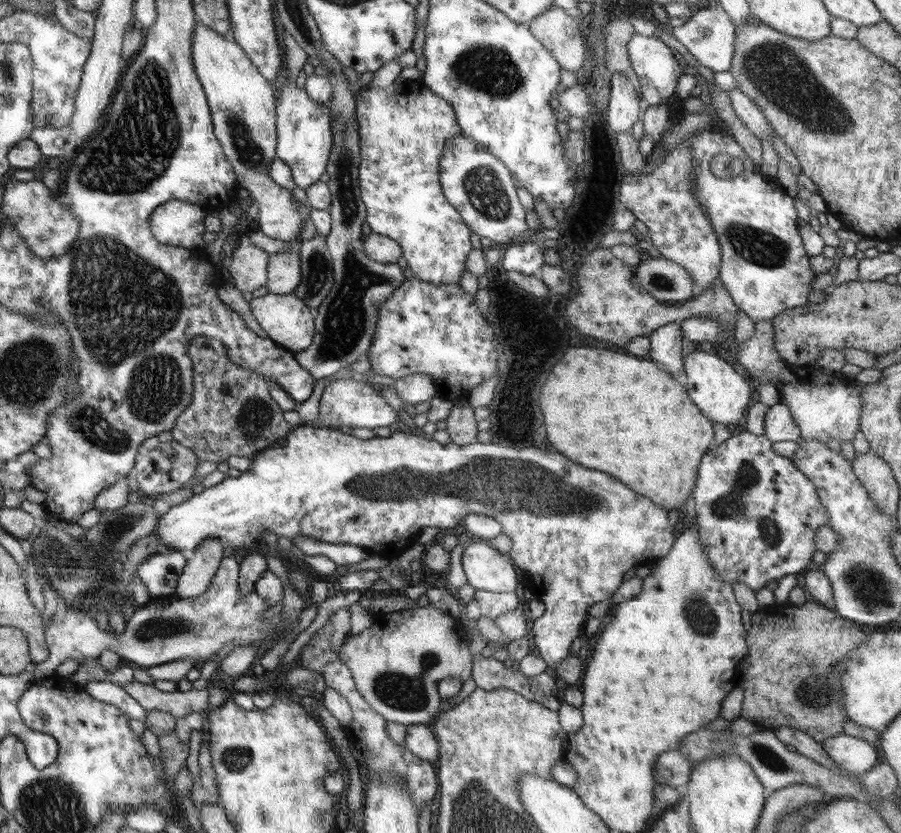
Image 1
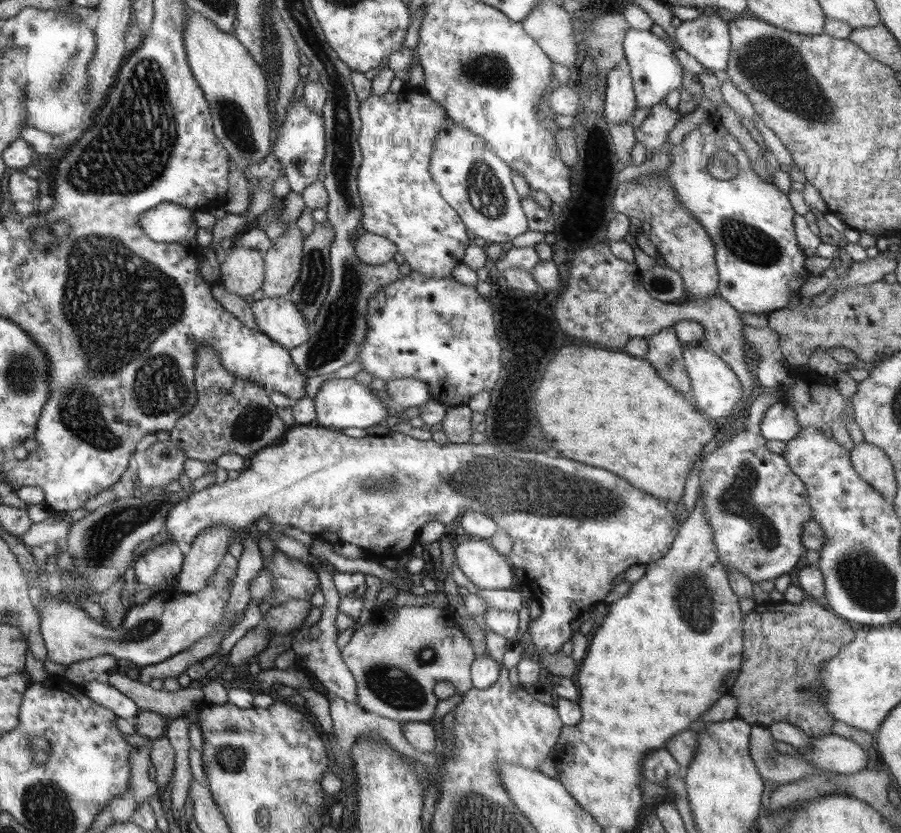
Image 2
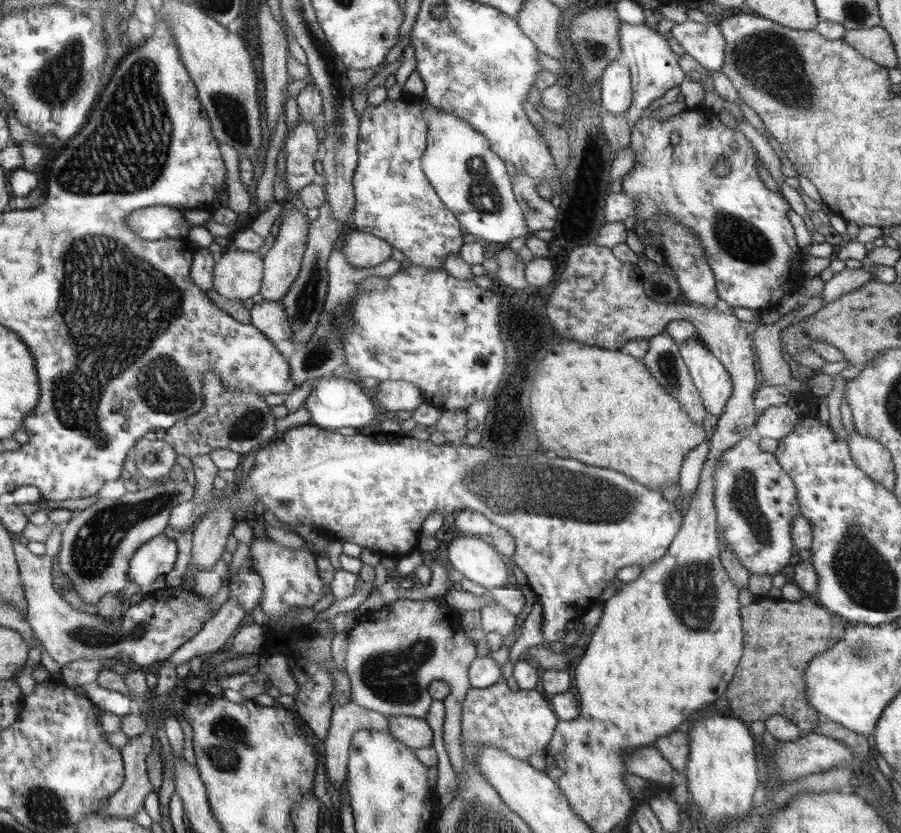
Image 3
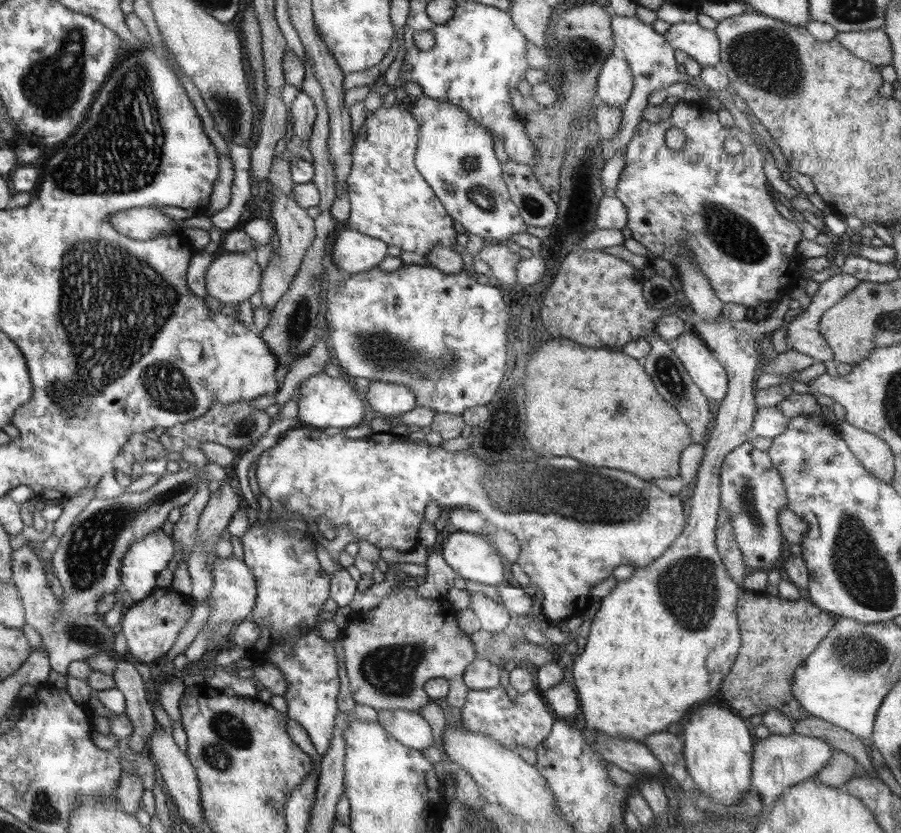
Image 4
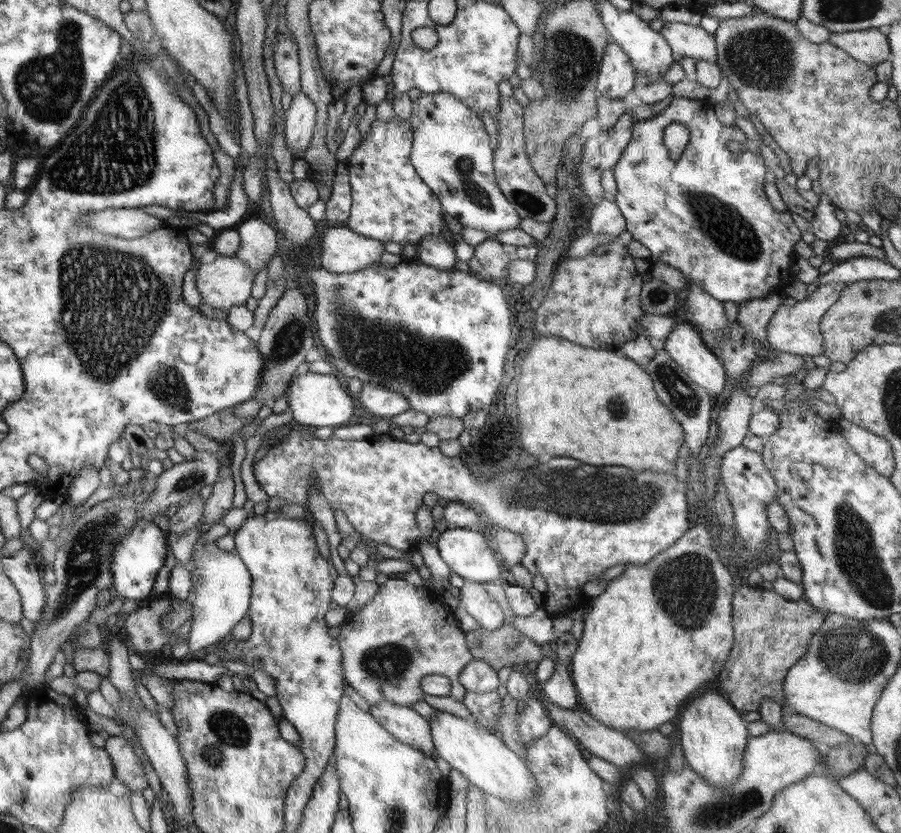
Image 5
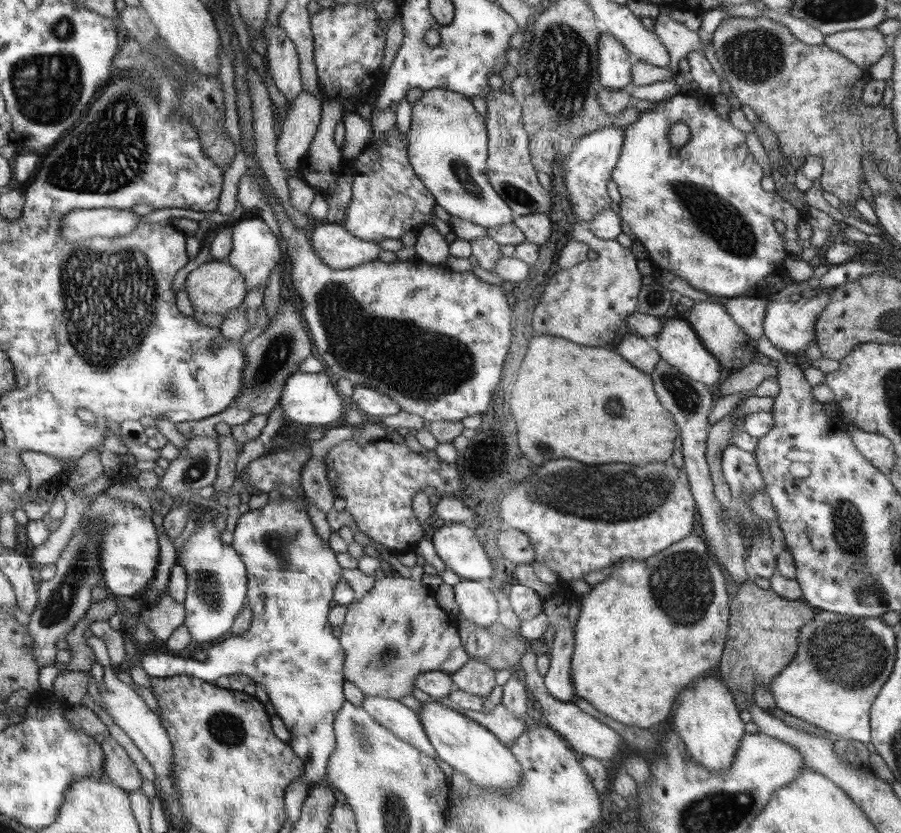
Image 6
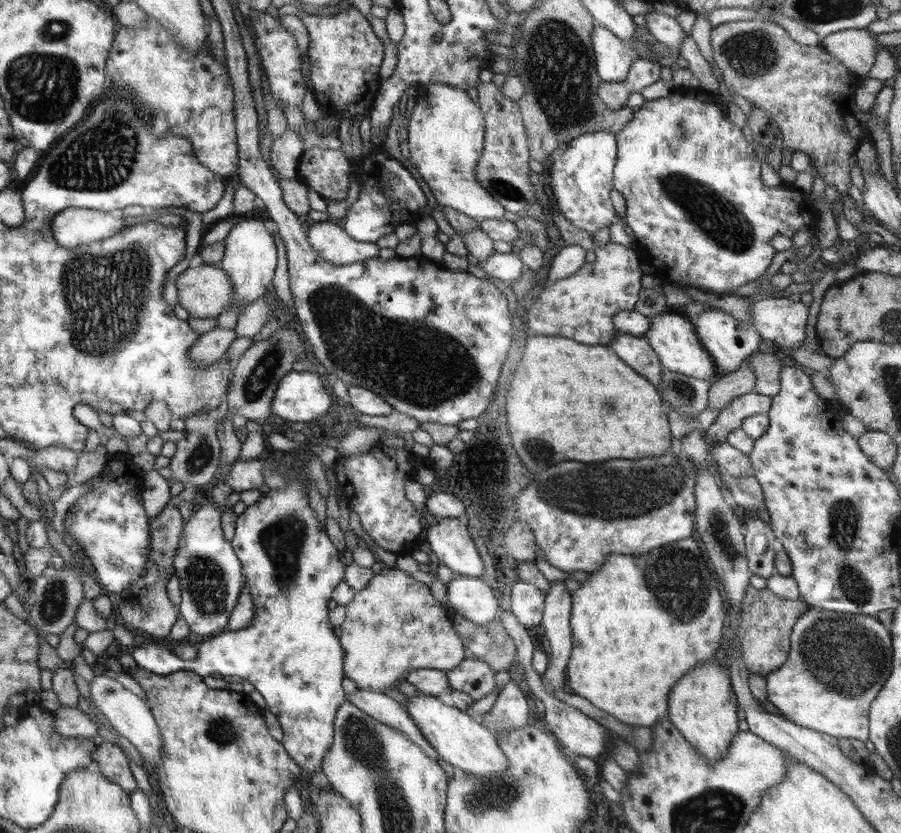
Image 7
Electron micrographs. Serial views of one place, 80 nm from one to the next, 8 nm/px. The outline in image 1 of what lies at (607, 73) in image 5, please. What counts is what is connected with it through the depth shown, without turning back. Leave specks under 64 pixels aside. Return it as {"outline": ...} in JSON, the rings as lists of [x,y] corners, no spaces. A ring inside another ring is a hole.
{"outline":[[[613,73],[609,94],[608,126],[617,134],[632,132],[633,124],[642,118],[641,99],[624,73]]]}

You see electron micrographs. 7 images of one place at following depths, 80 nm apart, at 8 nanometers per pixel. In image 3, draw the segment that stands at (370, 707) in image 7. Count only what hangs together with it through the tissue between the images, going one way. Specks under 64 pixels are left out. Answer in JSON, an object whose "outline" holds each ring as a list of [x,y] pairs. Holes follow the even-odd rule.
{"outline":[[[408,715],[387,716],[390,733],[411,749],[433,746],[433,731],[425,719]]]}

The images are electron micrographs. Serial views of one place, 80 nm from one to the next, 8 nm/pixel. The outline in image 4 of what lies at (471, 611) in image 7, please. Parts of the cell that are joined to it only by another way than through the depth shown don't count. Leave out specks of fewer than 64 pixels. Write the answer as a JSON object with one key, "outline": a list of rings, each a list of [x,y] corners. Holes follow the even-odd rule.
{"outline":[[[478,589],[470,592],[470,609],[480,619],[482,628],[490,633],[502,632],[512,622],[510,612],[500,602],[484,596]]]}

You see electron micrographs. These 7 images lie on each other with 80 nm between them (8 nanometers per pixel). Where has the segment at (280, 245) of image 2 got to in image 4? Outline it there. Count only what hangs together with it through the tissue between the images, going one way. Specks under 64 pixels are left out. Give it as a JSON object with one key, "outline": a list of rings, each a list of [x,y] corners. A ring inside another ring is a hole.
{"outline":[[[275,185],[271,187],[274,195],[272,206],[269,208],[272,212],[271,221],[278,233],[278,242],[280,247],[277,253],[272,254],[264,276],[261,278],[261,294],[263,308],[272,310],[276,303],[282,298],[282,295],[289,289],[294,275],[298,272],[306,250],[312,245],[315,237],[314,219],[310,218],[307,209],[302,208],[293,198],[288,197],[280,188]]]}

